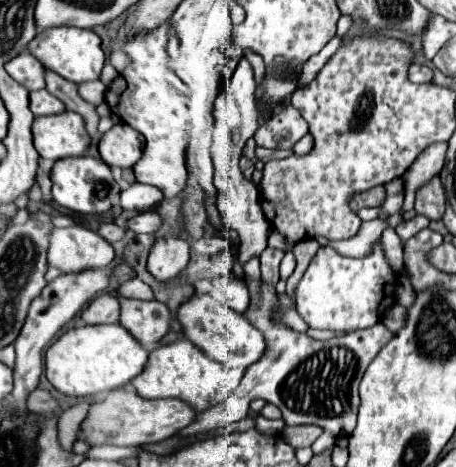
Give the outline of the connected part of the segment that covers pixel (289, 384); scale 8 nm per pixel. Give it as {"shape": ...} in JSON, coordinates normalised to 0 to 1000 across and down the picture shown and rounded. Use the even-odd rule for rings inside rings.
{"shape":[[[572,602],[568,632],[572,640],[564,649],[546,649],[533,675],[581,717],[581,730],[590,730],[590,760],[581,760],[564,786],[542,790],[524,829],[498,850],[498,867],[485,863],[467,876],[445,880],[432,893],[432,906],[406,914],[390,929],[408,936],[476,914],[498,914],[546,884],[546,863],[555,854],[577,854],[616,876],[621,901],[629,910],[695,910],[730,931],[765,936],[783,901],[787,820],[818,764],[862,726],[862,713],[831,687],[809,704],[787,704],[721,730],[695,730],[673,713],[651,713],[612,687],[603,610]]]}

